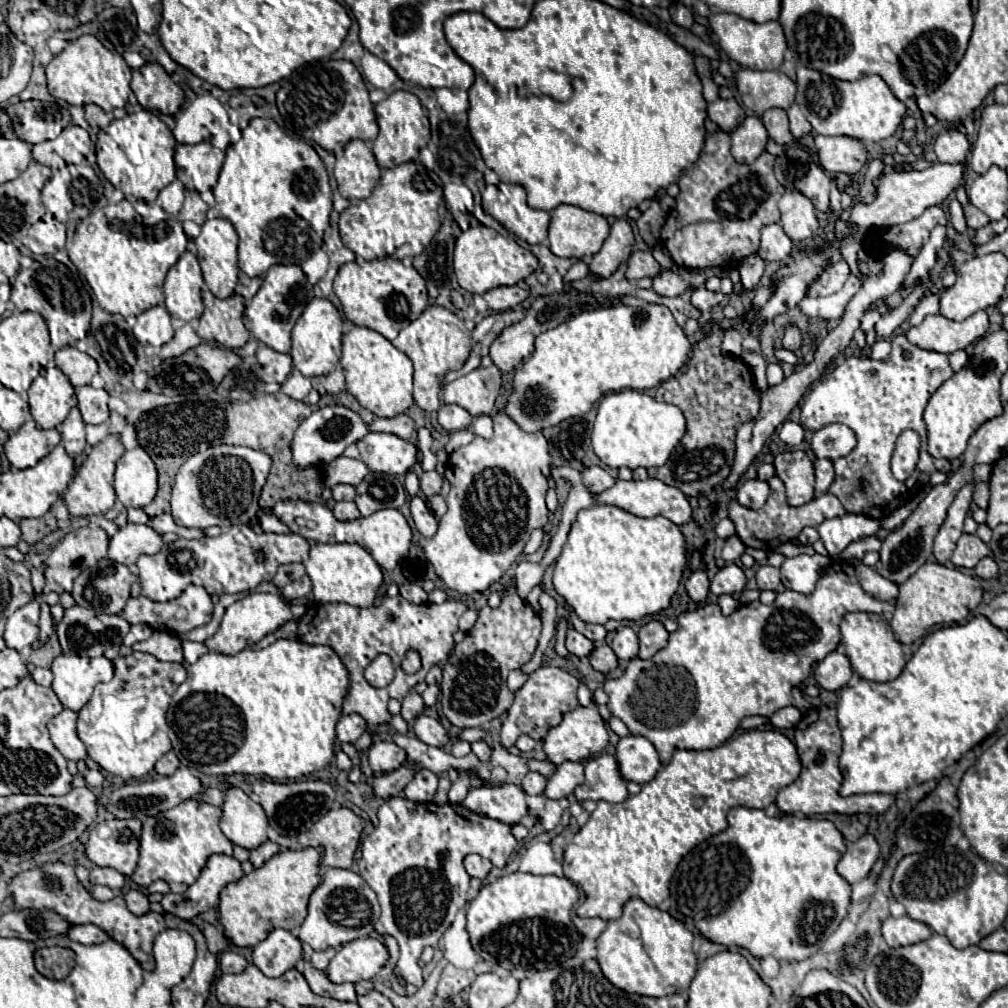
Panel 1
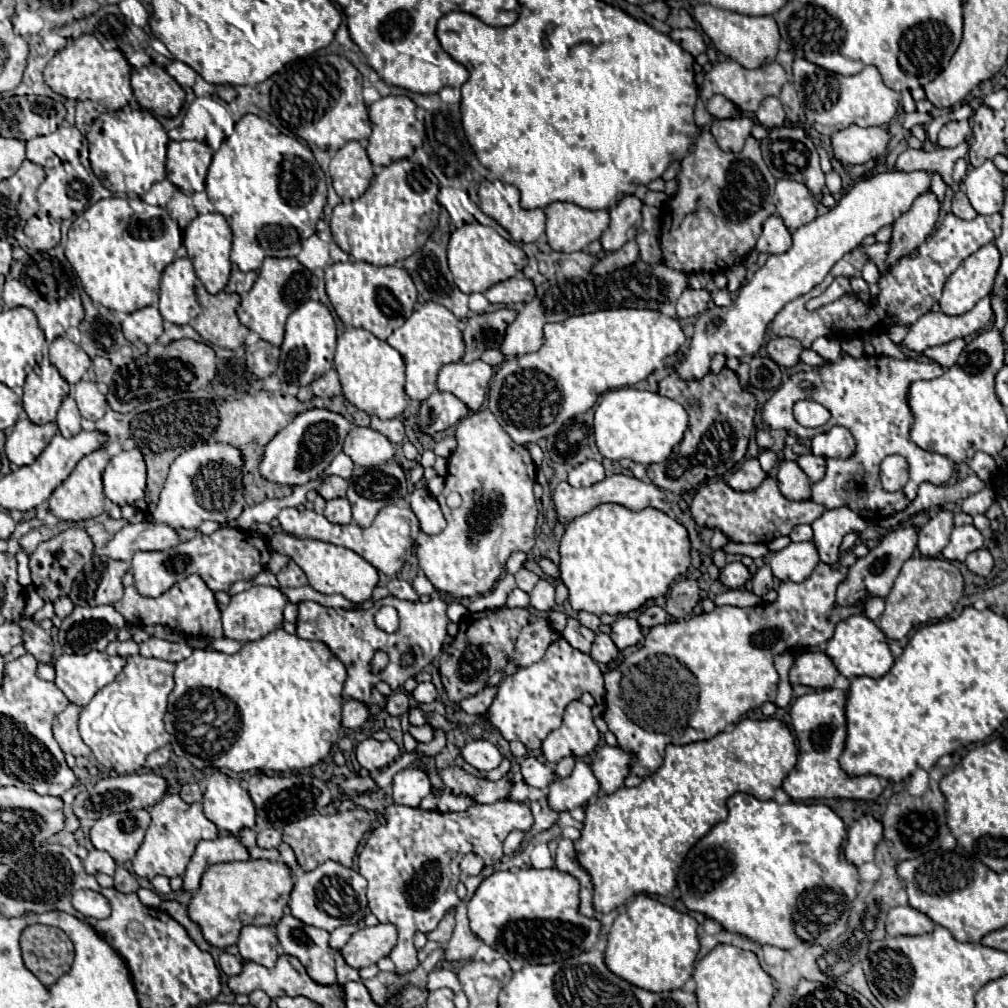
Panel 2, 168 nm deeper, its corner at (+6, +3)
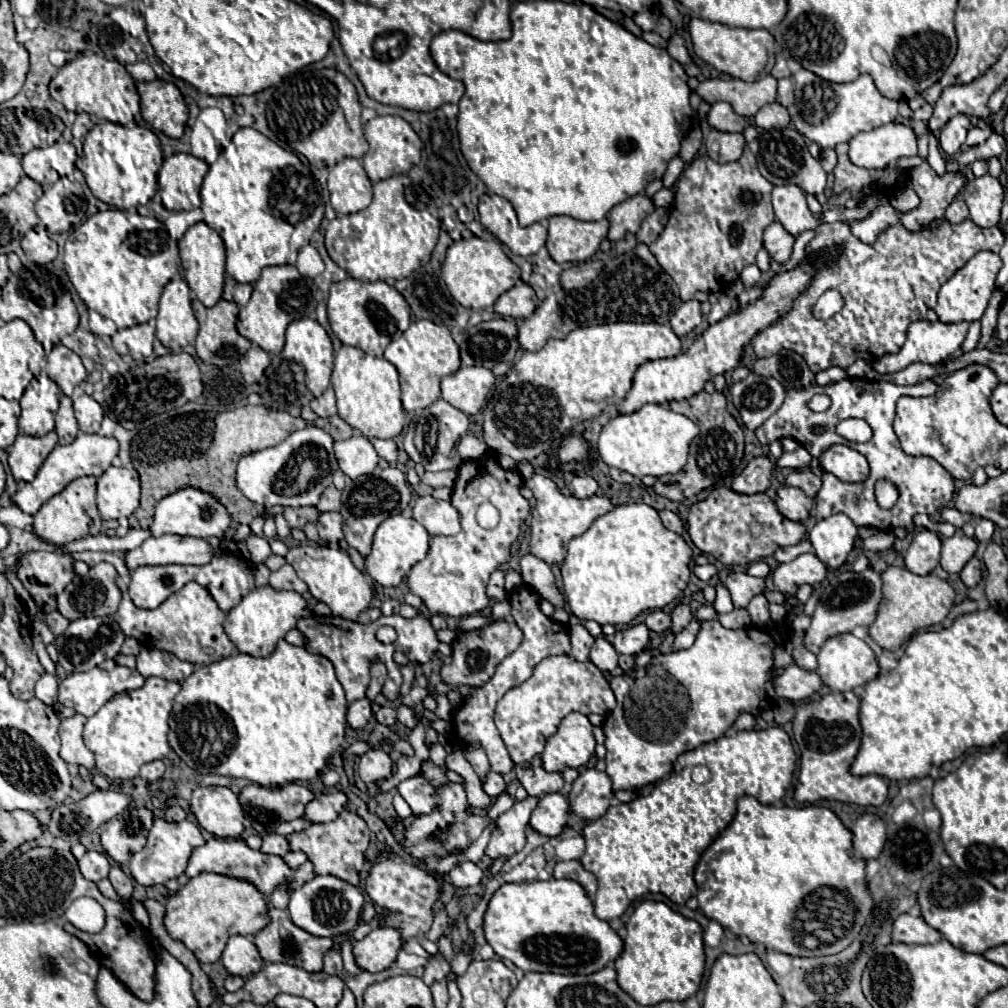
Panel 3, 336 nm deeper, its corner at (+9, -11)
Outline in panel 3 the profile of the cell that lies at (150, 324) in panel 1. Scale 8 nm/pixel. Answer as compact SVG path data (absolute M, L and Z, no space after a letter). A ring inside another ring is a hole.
M137 324L112 337L113 347L121 356L131 354L131 356L143 356L143 358L151 356L153 340L155 340L155 330L149 324Z

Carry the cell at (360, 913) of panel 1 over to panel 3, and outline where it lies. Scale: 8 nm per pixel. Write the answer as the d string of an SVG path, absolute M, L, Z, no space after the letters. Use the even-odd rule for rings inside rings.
M315 876L307 884L303 884L299 890L291 892L289 898L289 916L291 920L307 930L313 936L337 936L343 932L351 932L359 918L361 918L361 908L365 904L363 894L359 888L335 878L335 876Z

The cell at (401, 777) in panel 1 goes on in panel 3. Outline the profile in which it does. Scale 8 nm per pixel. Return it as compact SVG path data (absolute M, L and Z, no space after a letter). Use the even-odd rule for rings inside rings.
M329 792L329 794L321 794L317 798L311 800L311 804L307 804L307 816L303 816L305 820L317 824L317 822L331 822L339 816L339 812L345 808L347 800L343 792Z

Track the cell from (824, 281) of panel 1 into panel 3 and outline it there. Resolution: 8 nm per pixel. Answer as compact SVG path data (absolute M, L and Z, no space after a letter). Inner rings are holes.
M971 218L963 220L963 224L943 220L939 226L919 232L909 232L897 222L883 230L873 244L865 244L853 236L847 222L835 222L815 228L815 238L807 244L807 256L819 252L819 248L831 248L831 244L843 244L843 256L839 256L835 264L815 268L811 284L795 298L791 310L753 336L751 346L757 358L767 358L787 348L801 354L813 372L821 372L831 366L849 368L855 360L871 362L885 354L899 352L905 344L909 324L923 320L927 310L935 308L941 284L977 252L999 252L1003 234L999 228L979 228ZM827 288L841 292L845 306L833 318L819 320L811 308Z

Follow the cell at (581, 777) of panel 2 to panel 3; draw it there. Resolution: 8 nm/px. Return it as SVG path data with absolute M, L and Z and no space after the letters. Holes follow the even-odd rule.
M547 794L539 800L539 806L531 812L529 826L541 836L559 836L569 820L569 804L561 794Z

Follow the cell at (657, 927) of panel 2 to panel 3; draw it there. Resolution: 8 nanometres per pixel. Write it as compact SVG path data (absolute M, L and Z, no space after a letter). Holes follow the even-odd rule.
M643 900L625 926L625 948L615 960L619 986L639 1004L653 1006L663 1000L687 1000L697 994L703 972L703 928L699 922L681 916L665 902Z

